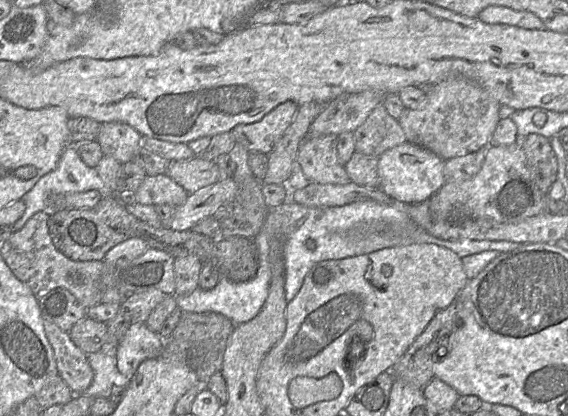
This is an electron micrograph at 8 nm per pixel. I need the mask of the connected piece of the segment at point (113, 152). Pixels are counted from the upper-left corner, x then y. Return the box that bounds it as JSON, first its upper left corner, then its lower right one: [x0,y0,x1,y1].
[96,122,142,164]

